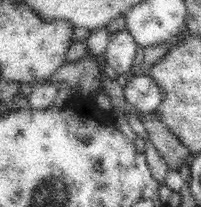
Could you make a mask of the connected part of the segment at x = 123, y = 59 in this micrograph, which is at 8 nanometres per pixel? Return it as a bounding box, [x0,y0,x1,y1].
[104,29,138,77]

